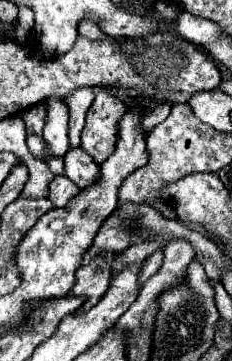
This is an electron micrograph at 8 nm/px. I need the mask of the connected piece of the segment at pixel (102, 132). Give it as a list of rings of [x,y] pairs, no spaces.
[[[99,85],[95,89],[95,101],[87,111],[87,123],[81,133],[81,147],[95,159],[105,161],[117,141],[117,121],[125,113],[125,105],[111,95],[111,89]]]

